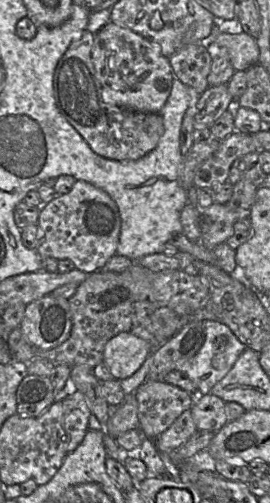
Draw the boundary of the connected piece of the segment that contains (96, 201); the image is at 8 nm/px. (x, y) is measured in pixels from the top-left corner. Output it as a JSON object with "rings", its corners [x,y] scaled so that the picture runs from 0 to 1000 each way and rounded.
{"rings":[[[281,358],[263,378],[207,388],[148,414],[137,447],[152,475],[133,499],[159,515],[256,515],[278,533],[319,543],[385,535],[389,523],[430,503],[448,457],[433,406],[385,378],[304,358]]]}

